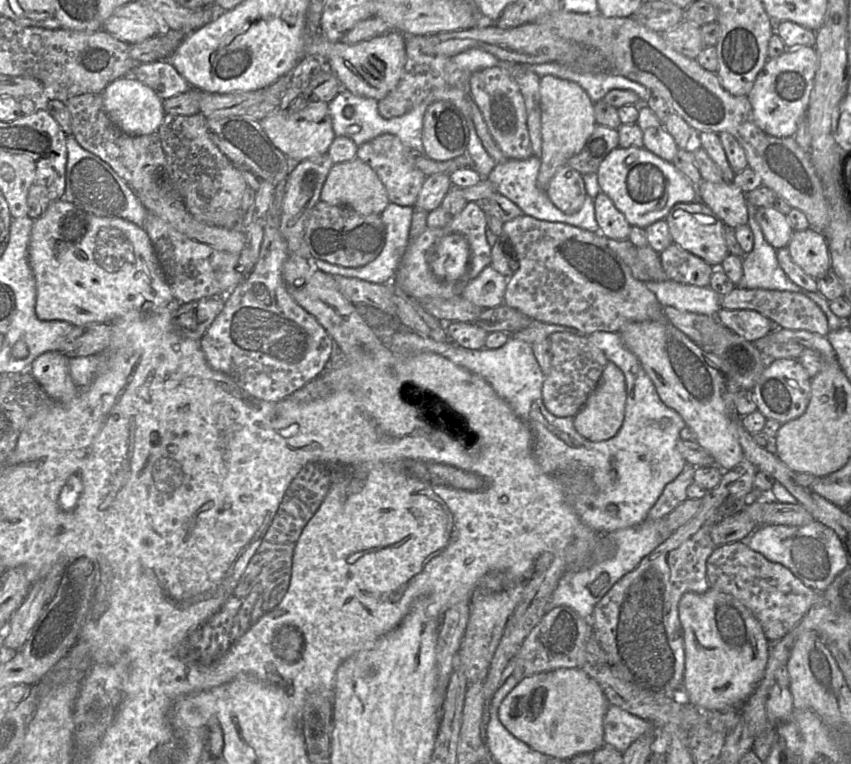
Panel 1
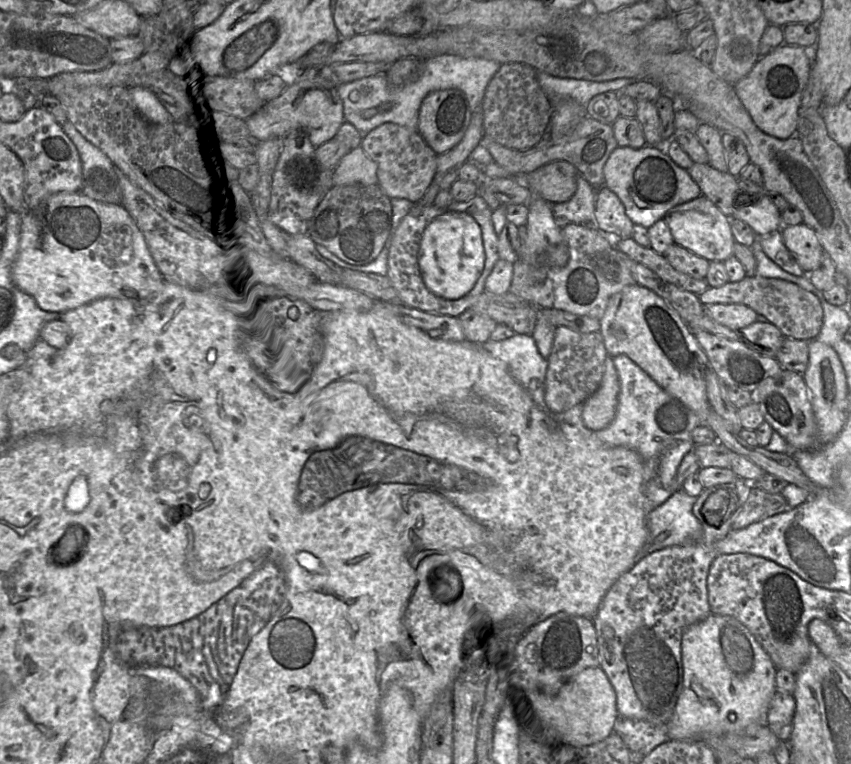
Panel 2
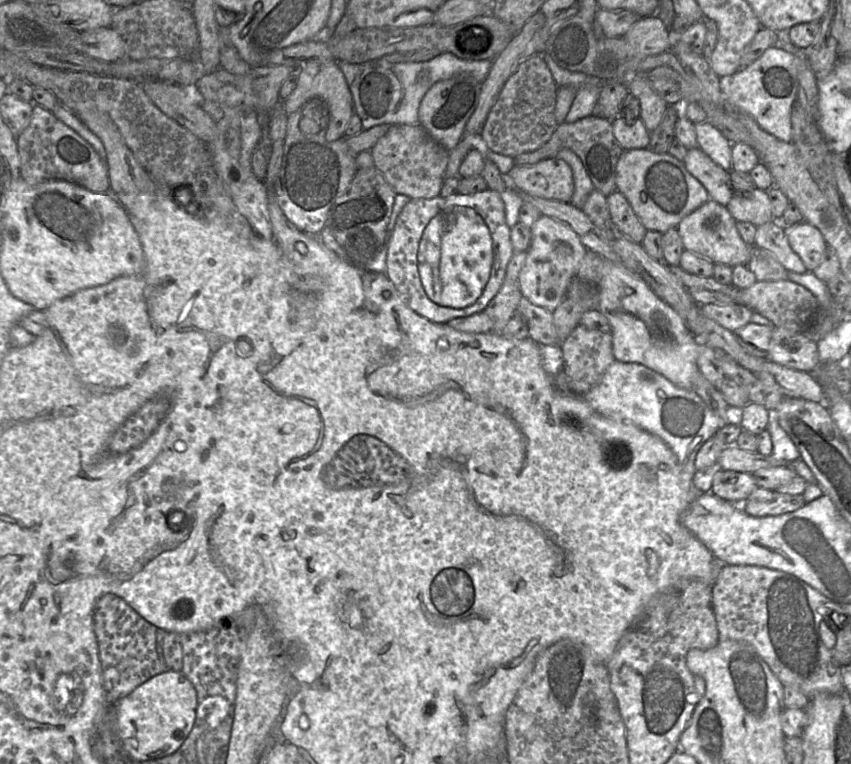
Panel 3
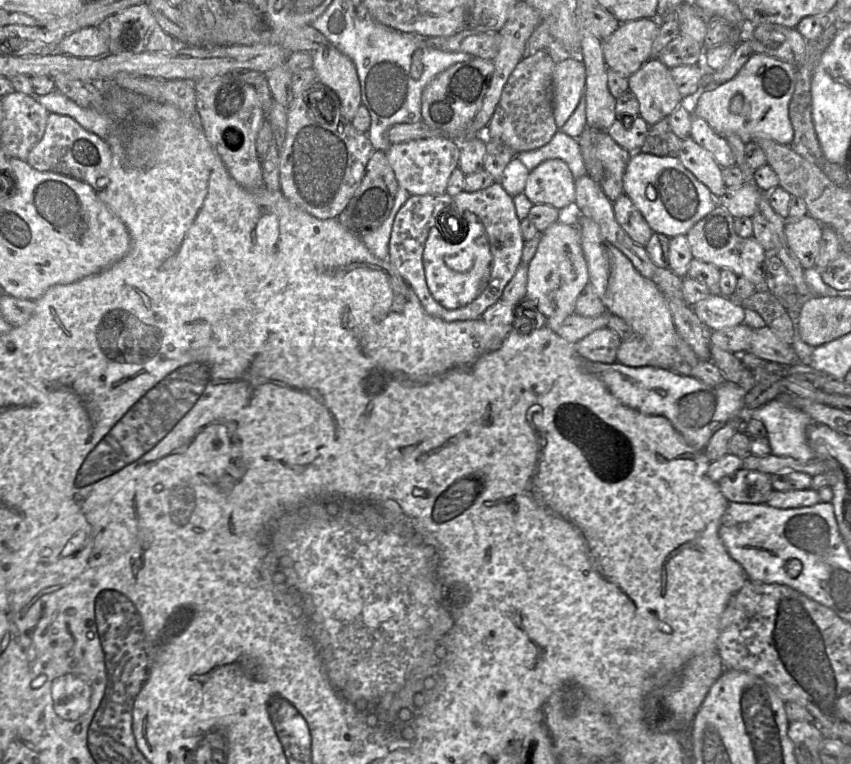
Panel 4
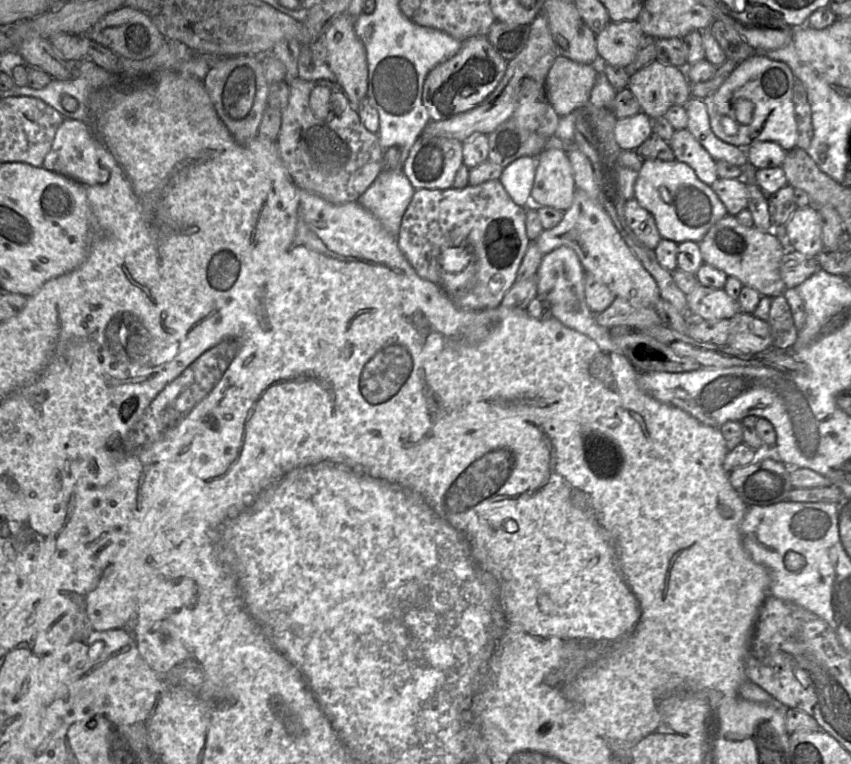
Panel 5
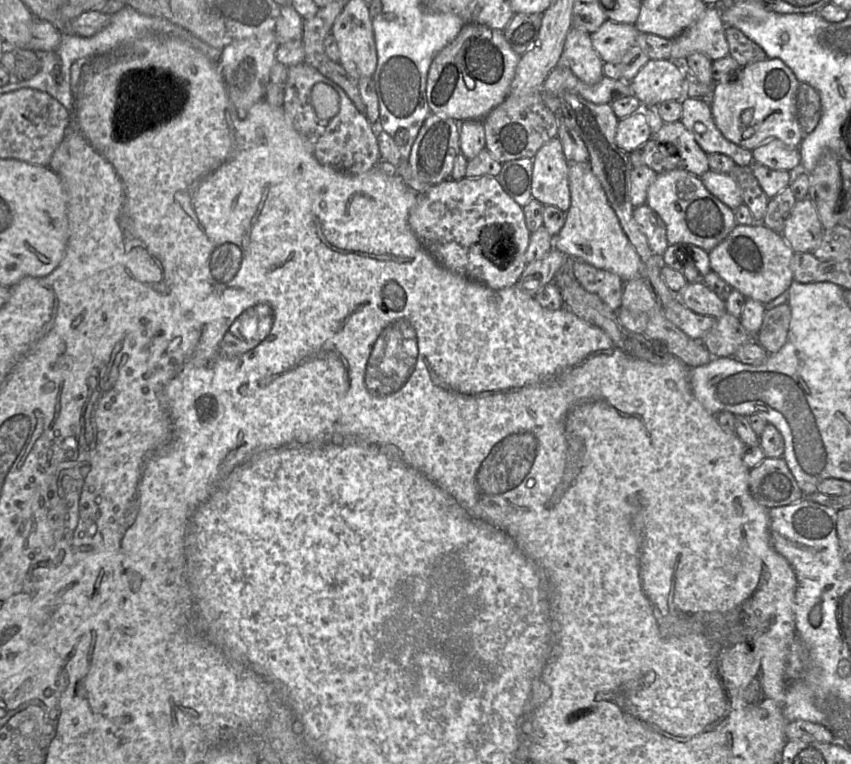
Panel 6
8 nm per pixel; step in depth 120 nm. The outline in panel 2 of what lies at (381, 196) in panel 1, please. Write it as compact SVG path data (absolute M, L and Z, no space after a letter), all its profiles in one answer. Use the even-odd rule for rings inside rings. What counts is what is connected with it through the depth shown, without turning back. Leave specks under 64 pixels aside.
M361 146L349 151L333 171L333 186L378 184L377 165Z

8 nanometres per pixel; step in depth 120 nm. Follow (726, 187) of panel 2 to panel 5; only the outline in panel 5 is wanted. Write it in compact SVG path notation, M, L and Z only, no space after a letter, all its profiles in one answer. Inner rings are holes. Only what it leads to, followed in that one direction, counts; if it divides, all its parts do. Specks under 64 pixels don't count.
M688 129L675 130L668 144L676 161L687 164L706 185L711 186L718 179L716 161Z

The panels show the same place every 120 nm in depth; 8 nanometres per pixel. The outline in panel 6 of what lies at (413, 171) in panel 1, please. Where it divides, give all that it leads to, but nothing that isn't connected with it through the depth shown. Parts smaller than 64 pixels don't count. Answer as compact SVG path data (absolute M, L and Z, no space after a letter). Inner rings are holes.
M430 113L413 143L408 162L414 173L431 185L452 179L451 173L460 152L460 123L446 115Z

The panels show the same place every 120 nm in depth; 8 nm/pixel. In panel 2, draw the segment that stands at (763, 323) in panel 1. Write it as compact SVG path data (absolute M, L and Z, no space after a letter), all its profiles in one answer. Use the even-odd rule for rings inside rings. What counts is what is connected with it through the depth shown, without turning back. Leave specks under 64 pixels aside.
M712 304L705 307L715 322L735 332L757 322L758 314L743 304Z

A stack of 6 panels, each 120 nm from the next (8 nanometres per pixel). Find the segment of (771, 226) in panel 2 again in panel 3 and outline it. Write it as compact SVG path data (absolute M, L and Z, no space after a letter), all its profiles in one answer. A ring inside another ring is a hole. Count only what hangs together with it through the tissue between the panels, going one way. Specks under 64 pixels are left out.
M758 188L751 192L735 192L725 207L736 221L760 226L774 220L768 194Z

